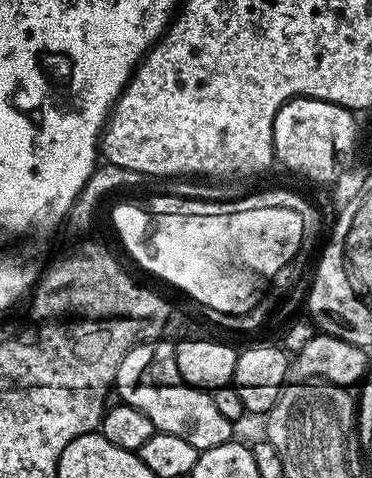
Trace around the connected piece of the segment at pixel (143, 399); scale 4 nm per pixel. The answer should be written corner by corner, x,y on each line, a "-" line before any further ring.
145,340
138,342
137,345
131,347
123,358
123,362
119,366
118,375
114,380
116,391
125,405
136,408
140,412
144,412
144,416
148,416
148,420
152,420
155,431
180,436
182,440
188,440
188,444
192,444
192,448
196,448
199,452
208,448
216,448
220,444
231,441
235,437
235,423
228,420
228,416
216,408
216,400
213,393
207,392
197,386
190,386
178,371
178,365
174,359
175,343
162,342
163,340

